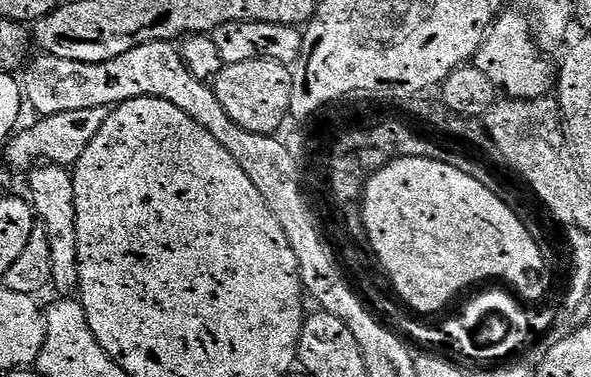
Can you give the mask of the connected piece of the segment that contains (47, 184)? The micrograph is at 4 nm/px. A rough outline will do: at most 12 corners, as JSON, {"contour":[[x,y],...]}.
{"contour":[[45,161],[27,195],[51,245],[52,286],[80,288],[72,170]]}

